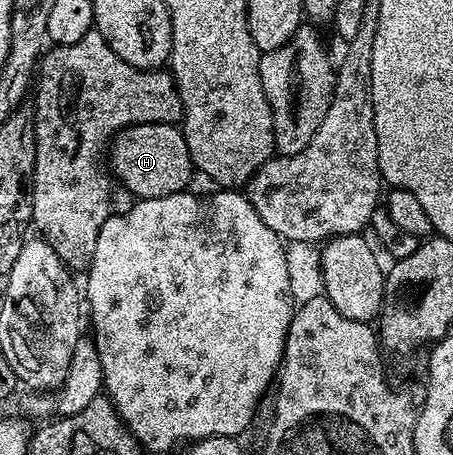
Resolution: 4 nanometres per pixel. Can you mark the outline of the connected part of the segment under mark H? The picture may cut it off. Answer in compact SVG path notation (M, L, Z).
M136 124L123 128L114 137L114 175L136 198L166 198L189 187L194 177L190 150L183 131L175 124Z

